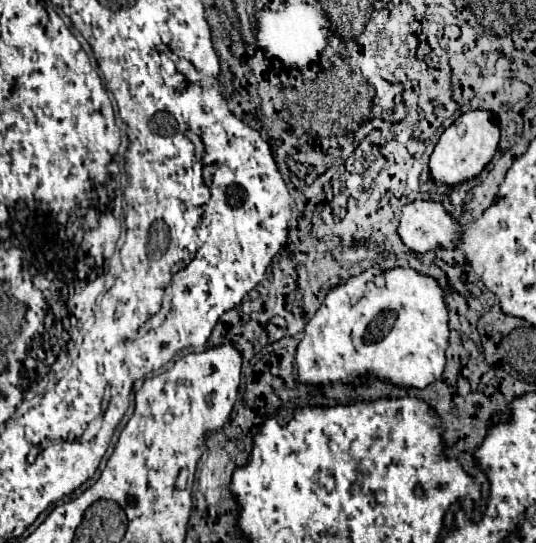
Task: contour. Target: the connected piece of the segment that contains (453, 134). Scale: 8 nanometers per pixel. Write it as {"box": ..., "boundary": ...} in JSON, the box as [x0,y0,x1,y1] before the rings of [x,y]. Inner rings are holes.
{"box":[429,110,499,186],"boundary":[[[491,110],[465,112],[441,134],[429,160],[431,176],[435,178],[435,182],[449,186],[469,180],[477,176],[485,168],[485,164],[493,158],[497,144],[499,144],[499,124],[495,120],[495,114]]]}

